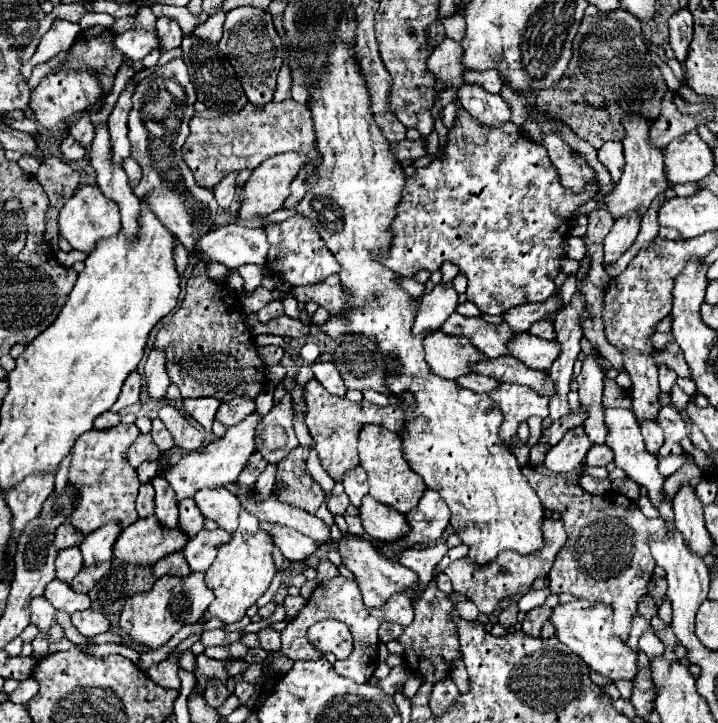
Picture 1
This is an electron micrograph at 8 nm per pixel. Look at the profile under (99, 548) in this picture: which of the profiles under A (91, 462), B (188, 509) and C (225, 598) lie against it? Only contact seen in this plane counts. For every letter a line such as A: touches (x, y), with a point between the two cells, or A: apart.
A: touches (105, 524)
B: apart
C: apart

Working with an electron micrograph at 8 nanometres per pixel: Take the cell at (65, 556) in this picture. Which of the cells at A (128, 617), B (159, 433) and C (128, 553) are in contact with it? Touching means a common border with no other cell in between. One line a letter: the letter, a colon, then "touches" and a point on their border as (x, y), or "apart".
A: apart
B: apart
C: apart

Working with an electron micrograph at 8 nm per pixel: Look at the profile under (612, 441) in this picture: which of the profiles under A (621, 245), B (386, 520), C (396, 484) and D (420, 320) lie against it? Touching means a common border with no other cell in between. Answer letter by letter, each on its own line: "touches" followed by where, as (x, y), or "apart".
A: apart
B: apart
C: apart
D: apart

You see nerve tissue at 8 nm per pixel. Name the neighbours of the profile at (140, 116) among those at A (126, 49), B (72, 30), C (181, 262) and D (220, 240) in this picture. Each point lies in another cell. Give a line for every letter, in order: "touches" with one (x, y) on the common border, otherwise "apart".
A: apart
B: apart
C: touches (183, 245)
D: touches (198, 238)

